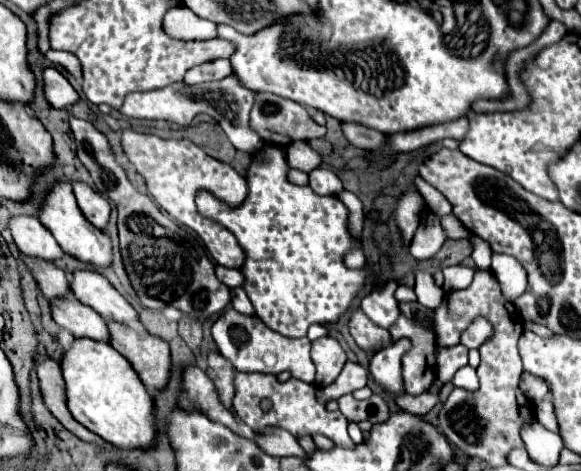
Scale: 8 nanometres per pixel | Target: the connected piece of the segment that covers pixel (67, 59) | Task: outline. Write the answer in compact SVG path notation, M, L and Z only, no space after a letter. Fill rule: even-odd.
M48 50L44 54L46 60L50 60L52 64L60 64L62 68L66 68L78 82L82 80L82 68L80 68L80 62L74 54L68 54L68 52L56 52L56 50Z

